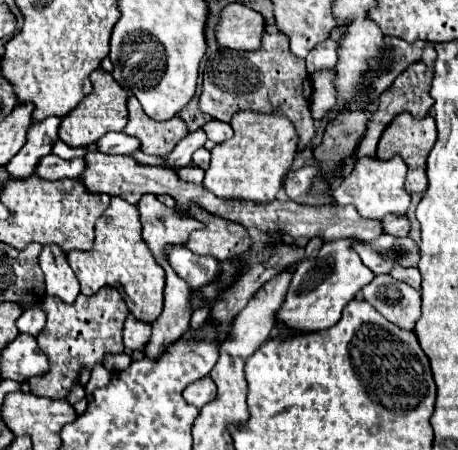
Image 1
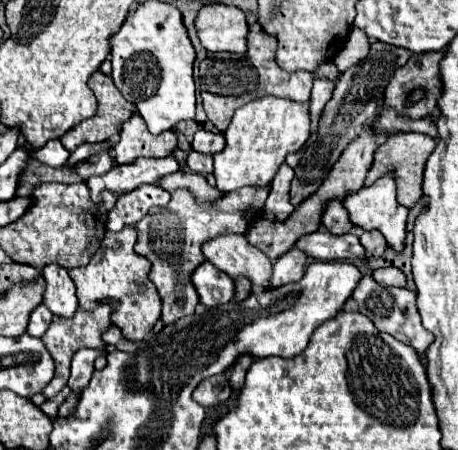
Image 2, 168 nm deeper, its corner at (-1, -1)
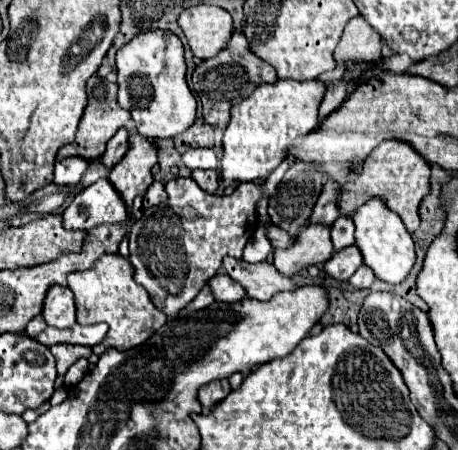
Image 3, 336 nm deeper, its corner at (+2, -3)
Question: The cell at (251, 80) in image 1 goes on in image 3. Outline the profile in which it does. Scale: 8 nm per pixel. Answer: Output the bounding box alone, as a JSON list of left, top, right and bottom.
[192,33,276,129]

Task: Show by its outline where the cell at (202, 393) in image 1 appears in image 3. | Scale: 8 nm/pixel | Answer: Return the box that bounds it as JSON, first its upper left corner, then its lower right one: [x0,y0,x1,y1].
[198,379,230,407]

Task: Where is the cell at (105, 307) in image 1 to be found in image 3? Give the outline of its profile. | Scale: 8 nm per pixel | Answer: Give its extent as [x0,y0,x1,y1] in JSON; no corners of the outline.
[50,345,90,375]

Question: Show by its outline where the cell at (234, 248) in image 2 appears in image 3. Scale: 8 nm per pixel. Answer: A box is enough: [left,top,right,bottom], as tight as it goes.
[222,257,296,301]

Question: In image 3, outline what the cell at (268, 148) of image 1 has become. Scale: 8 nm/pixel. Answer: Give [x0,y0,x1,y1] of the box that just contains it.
[222,79,326,183]

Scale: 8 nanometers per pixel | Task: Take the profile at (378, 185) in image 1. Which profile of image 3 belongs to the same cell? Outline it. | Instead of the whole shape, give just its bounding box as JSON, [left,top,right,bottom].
[352,199,416,285]

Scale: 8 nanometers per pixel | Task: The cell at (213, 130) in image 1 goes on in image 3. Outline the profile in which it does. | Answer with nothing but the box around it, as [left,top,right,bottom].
[182,149,218,169]

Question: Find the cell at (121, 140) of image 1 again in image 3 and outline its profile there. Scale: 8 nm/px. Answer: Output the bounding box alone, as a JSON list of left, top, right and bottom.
[54,157,90,186]

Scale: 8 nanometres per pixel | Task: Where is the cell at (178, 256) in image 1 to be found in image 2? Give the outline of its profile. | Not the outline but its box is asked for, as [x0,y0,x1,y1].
[191,261,233,309]

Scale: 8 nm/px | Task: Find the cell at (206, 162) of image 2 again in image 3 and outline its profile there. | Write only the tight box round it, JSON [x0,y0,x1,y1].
[192,171,220,193]

